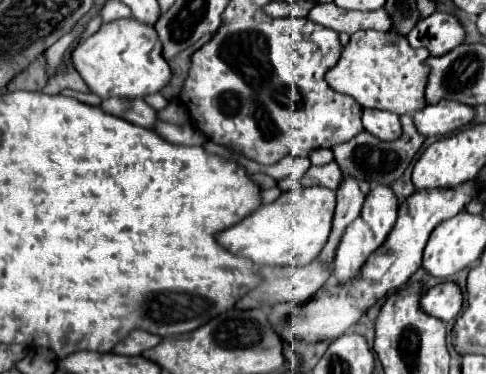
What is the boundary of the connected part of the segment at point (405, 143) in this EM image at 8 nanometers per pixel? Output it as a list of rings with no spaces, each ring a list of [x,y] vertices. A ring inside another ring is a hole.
[[[402,116],[400,140],[384,142],[384,140],[378,140],[376,136],[372,136],[368,132],[360,132],[358,136],[354,136],[354,140],[350,140],[348,144],[338,144],[332,152],[334,152],[334,158],[336,158],[336,162],[344,174],[356,178],[358,182],[366,180],[372,188],[376,188],[380,184],[390,186],[394,180],[398,180],[404,174],[404,170],[408,168],[408,164],[412,162],[412,158],[416,156],[416,152],[420,150],[422,142],[424,142],[424,136],[420,136],[416,132],[412,118]]]

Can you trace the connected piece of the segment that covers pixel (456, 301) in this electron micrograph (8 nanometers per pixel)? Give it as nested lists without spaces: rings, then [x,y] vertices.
[[[446,280],[424,292],[420,306],[426,314],[448,322],[458,316],[458,312],[462,310],[462,302],[464,302],[462,288],[456,282]]]

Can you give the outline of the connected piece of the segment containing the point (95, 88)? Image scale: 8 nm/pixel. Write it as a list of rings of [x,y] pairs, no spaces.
[[[134,18],[102,24],[96,34],[92,34],[72,52],[72,58],[76,72],[88,84],[90,92],[102,100],[144,98],[148,94],[160,92],[172,80],[172,70],[162,58],[162,44],[154,26],[142,24]]]

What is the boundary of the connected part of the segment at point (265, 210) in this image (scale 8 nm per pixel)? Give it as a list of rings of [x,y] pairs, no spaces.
[[[322,186],[290,190],[272,204],[262,204],[238,224],[218,232],[216,242],[258,266],[306,266],[316,260],[328,240],[334,206],[336,194]]]

